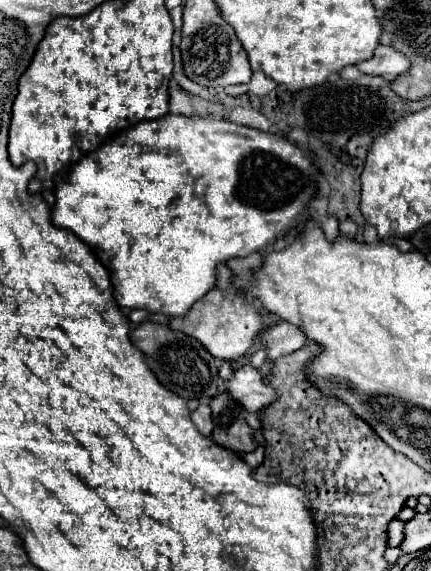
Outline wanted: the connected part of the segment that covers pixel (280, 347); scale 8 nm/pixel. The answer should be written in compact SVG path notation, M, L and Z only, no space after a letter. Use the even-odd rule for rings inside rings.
M277 322L277 324L269 326L267 330L261 332L259 338L267 350L267 360L277 360L279 356L295 352L303 344L309 342L305 338L305 334L289 322Z

